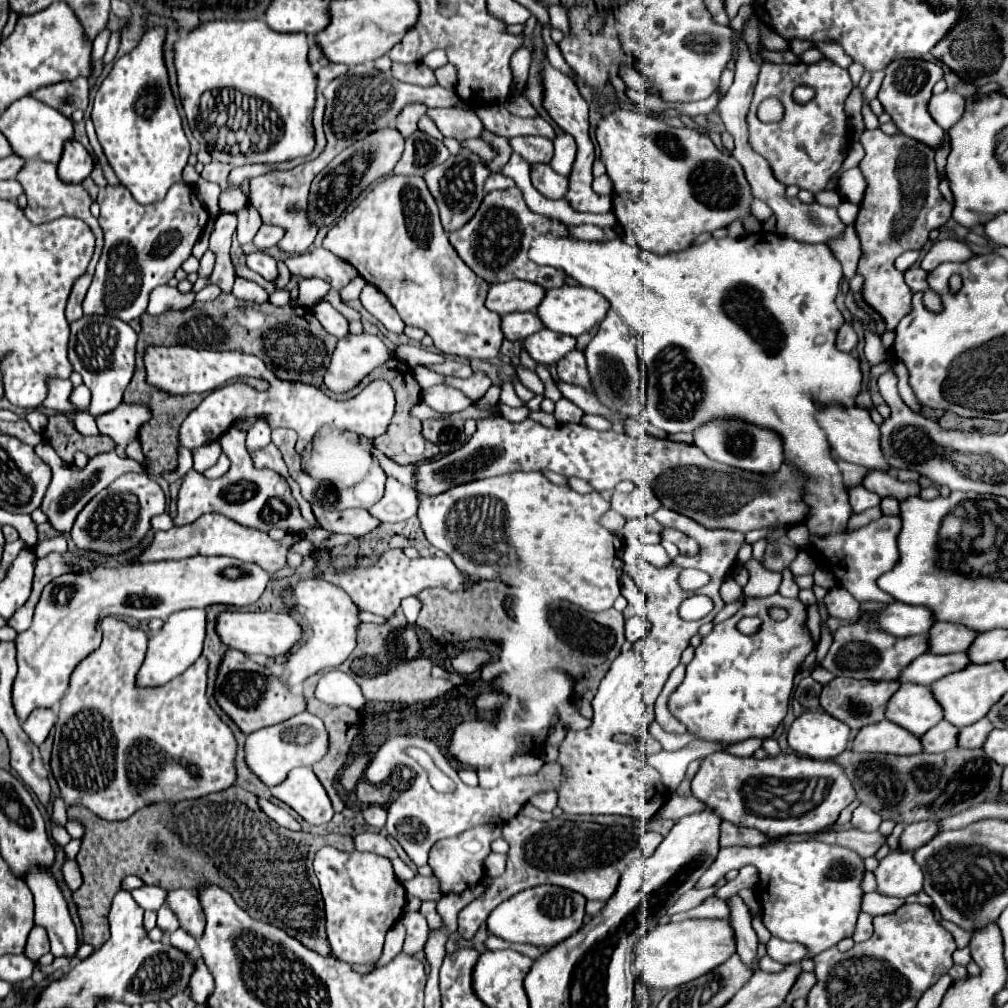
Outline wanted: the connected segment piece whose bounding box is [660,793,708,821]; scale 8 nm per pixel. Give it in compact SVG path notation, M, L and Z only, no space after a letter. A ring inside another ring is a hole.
M672 793L670 799L664 803L664 807L660 809L660 817L664 819L682 819L684 815L696 813L700 809L708 809L704 803L700 803L700 799L696 799L694 795L678 795Z

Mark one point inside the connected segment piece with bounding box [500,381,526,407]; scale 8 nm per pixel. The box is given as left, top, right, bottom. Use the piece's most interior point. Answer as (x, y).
(508, 397)

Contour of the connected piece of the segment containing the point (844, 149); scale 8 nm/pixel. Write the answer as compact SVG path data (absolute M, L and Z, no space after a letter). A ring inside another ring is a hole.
M820 59L816 63L762 63L762 71L758 75L758 83L756 83L756 93L754 93L754 99L752 99L752 107L748 111L748 143L750 147L762 155L768 163L770 163L770 169L774 171L774 177L784 183L784 185L798 185L800 189L808 189L812 193L818 193L818 191L824 191L826 185L832 181L832 177L840 171L846 155L848 155L848 147L852 143L852 137L850 137L850 123L848 123L848 115L844 111L844 101L846 97L850 95L852 91L852 81L850 81L850 75L846 69L840 69L834 61L830 59ZM798 85L806 85L806 87L812 87L814 89L814 95L816 99L812 97L808 103L800 105L792 99L792 91L798 87ZM768 97L776 97L782 107L784 107L784 117L780 119L780 123L762 123L758 117L756 117L756 109L758 105L768 99ZM822 99L824 99L824 123L784 123L784 121L818 121L822 119L818 111L822 111Z

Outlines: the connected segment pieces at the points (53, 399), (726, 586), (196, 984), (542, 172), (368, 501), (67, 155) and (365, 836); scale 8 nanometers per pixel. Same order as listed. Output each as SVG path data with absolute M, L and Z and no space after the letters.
M48 379L48 397L44 399L42 407L58 411L74 411L74 405L70 405L68 401L70 391L72 383L68 379Z
M730 579L721 585L720 594L726 604L732 603L740 597L742 588L734 579Z
M198 957L194 963L196 963L196 971L192 973L190 987L192 987L192 999L196 999L196 1003L200 1005L208 1001L208 995L212 993L214 987L214 979L202 957Z
M538 163L532 167L532 185L548 199L562 199L568 191L568 177L552 171L550 163Z
M374 463L370 473L366 475L366 479L348 491L348 497L346 497L348 507L370 509L378 499L382 499L386 479L388 479L388 475L382 471L382 467L378 463Z
M70 139L66 145L64 145L64 151L62 151L62 157L58 161L58 177L66 183L82 183L82 179L86 179L92 171L92 157L88 153L88 149Z
M362 833L362 835L356 835L354 837L354 843L356 843L356 849L358 851L372 851L372 853L378 853L382 857L388 857L390 861L398 857L396 849L380 833Z

